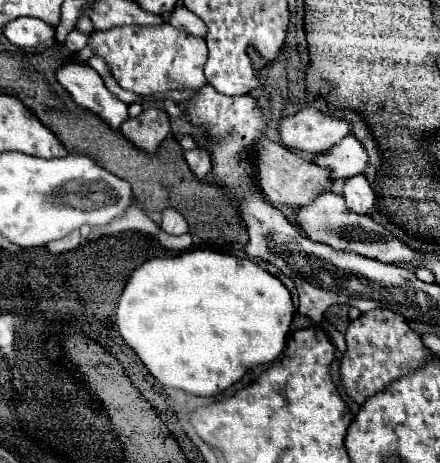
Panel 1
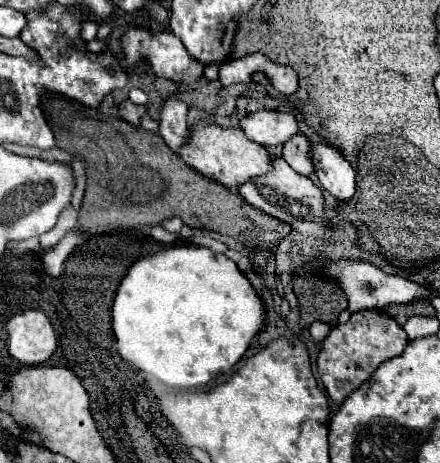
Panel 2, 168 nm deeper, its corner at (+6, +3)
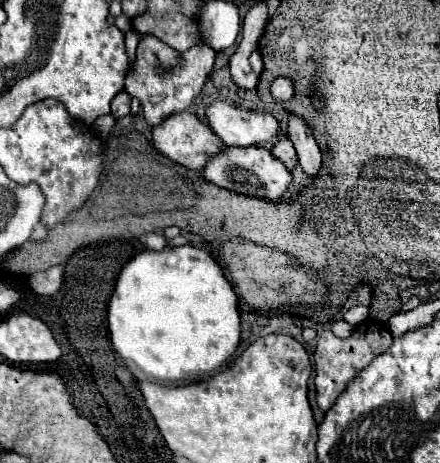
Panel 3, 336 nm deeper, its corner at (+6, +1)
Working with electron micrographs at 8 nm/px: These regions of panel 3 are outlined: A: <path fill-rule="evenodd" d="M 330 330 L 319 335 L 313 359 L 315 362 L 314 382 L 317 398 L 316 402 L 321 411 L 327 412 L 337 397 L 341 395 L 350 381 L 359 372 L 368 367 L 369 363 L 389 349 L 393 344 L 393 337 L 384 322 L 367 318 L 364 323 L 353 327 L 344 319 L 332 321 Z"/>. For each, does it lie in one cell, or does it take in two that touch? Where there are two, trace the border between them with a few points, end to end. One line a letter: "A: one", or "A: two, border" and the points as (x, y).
A: two, border (355, 327), (350, 335), (344, 338), (336, 336), (330, 329)

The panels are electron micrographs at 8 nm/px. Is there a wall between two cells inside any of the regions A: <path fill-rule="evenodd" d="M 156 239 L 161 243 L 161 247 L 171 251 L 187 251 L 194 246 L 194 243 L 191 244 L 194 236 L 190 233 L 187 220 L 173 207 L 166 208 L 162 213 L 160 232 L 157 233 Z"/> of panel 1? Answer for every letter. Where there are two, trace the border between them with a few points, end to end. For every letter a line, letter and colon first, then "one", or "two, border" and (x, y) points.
A: two, border (160, 230), (163, 229), (171, 234), (189, 233)

